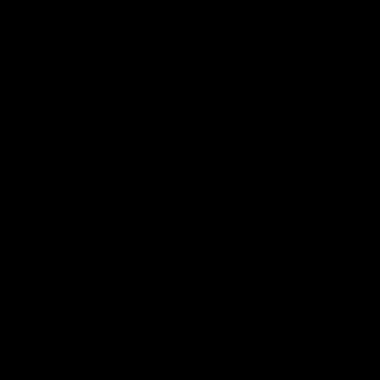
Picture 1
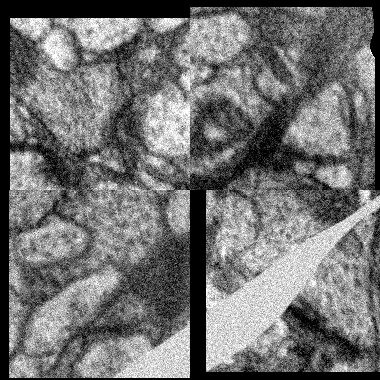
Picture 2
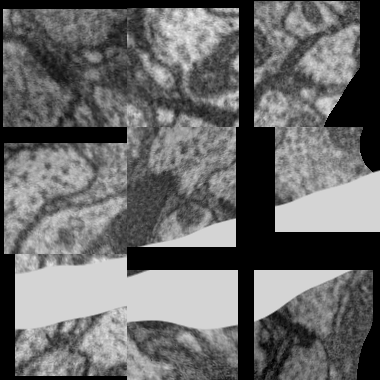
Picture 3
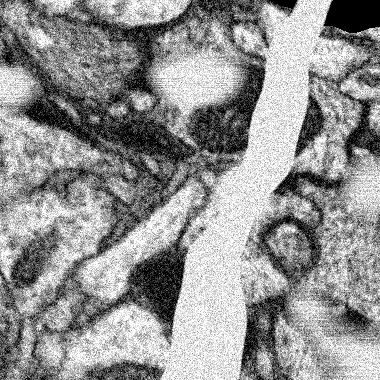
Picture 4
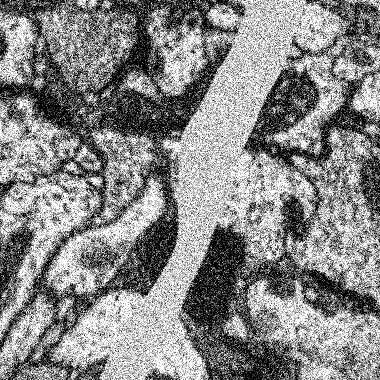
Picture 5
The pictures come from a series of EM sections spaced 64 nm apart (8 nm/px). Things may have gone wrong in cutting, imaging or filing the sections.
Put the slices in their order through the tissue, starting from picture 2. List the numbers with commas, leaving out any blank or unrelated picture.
2, 3, 5, 4

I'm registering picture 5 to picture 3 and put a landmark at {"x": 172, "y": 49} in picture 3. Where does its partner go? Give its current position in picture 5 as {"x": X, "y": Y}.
{"x": 178, "y": 79}

